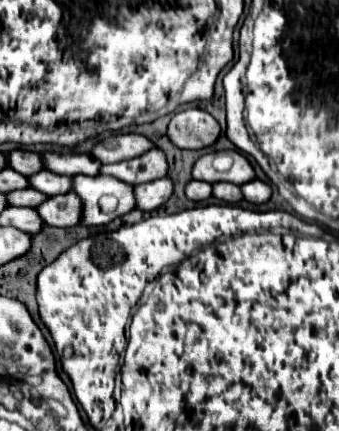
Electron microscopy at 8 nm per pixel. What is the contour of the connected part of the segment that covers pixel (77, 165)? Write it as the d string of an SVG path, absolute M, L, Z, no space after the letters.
M44 151L42 153L42 163L48 171L58 173L58 175L98 175L100 161L92 159L92 155L86 153L54 153L54 151Z

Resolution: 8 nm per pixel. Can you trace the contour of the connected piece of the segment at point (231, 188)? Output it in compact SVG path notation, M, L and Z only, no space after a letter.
M214 183L212 185L212 195L220 201L226 201L226 203L238 203L242 199L240 187L236 187L232 183Z

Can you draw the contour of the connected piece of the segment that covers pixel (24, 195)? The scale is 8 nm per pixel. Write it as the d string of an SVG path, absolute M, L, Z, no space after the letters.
M16 189L16 191L10 191L6 195L8 203L10 205L18 205L18 207L36 207L42 203L42 199L48 199L44 193L38 193L34 189Z

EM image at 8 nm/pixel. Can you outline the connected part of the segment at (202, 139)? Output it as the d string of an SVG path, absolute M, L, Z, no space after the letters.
M186 109L172 117L168 139L180 149L204 149L220 135L220 125L202 109Z

